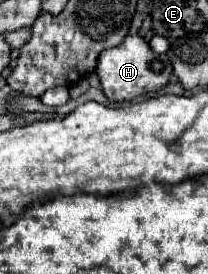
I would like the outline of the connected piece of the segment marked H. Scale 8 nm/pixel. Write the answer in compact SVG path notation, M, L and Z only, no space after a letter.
M127 35L127 39L123 39L119 47L103 51L97 63L97 75L99 75L101 87L107 99L111 101L131 101L139 95L153 93L169 83L171 73L173 73L173 67L169 57L153 53L149 43L139 35Z

